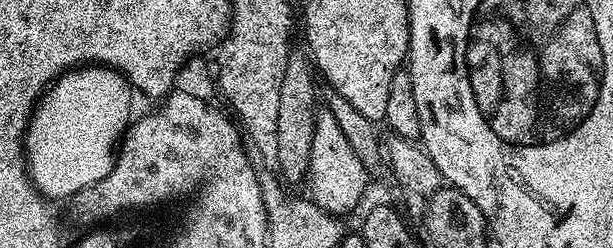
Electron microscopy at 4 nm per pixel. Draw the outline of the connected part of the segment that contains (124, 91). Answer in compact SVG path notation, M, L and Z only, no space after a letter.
M80 65L72 70L64 71L46 91L43 92L39 102L36 103L34 111L31 112L31 118L27 121L27 134L23 136L23 149L25 158L27 160L27 174L30 178L32 185L36 191L48 201L56 201L55 199L67 199L84 191L86 187L94 187L95 184L101 182L106 175L113 169L115 164L115 156L117 148L124 135L127 134L127 128L132 122L131 117L131 95L133 96L133 88L128 83L120 71L115 70L114 67L104 67L102 65Z

